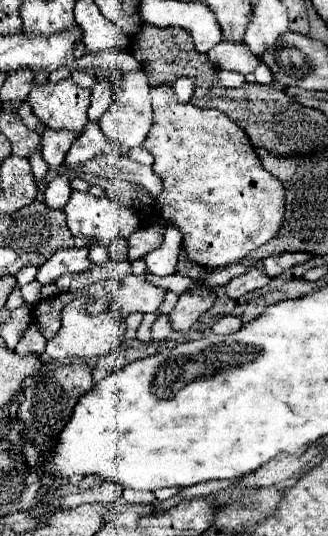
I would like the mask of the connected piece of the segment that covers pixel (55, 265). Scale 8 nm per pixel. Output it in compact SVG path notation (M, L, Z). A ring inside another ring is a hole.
M80 247L80 249L60 249L60 253L54 253L40 269L36 279L40 281L40 285L52 283L56 277L64 275L64 273L80 273L80 271L90 271L92 269L92 261L88 259L88 249Z

